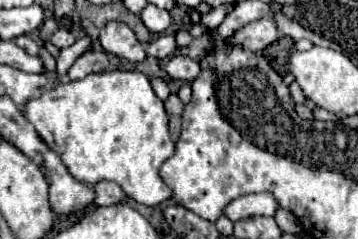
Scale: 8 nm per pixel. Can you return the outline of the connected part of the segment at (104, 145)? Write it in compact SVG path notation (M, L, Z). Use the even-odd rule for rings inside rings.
M116 69L92 73L80 81L60 83L54 89L44 91L38 99L32 99L26 105L24 117L34 125L44 143L64 159L68 171L82 183L92 185L104 179L114 181L130 199L148 207L156 207L172 199L172 189L166 187L158 175L160 165L174 153L174 143L168 133L168 115L144 73Z

